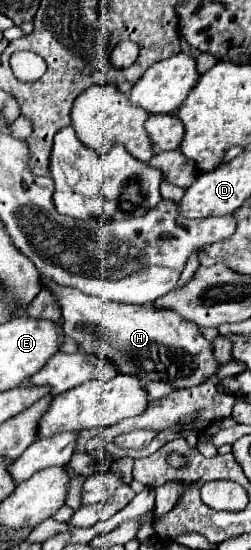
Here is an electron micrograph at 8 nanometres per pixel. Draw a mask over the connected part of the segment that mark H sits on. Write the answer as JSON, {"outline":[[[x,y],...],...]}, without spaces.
{"outline":[[[42,279],[42,281],[44,281],[44,285],[52,287],[54,295],[58,297],[58,301],[62,305],[64,335],[72,337],[80,345],[82,351],[94,353],[98,357],[108,357],[112,363],[116,363],[120,373],[130,373],[130,375],[136,375],[140,379],[150,379],[150,381],[172,383],[178,389],[196,387],[216,373],[218,363],[212,357],[210,341],[206,341],[200,335],[200,329],[196,325],[192,325],[190,321],[184,321],[176,313],[158,311],[152,305],[124,305],[124,303],[114,303],[114,301],[102,301],[100,297],[86,295],[78,289],[62,287],[62,285],[56,285],[48,279]]]}

